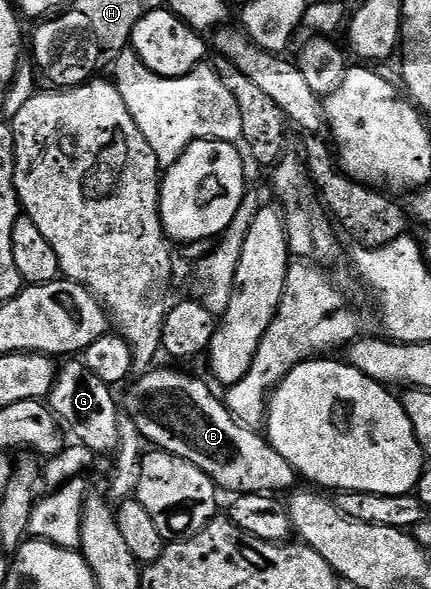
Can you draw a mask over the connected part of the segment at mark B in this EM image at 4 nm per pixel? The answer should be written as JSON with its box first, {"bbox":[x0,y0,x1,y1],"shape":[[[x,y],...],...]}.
{"bbox":[125,369,297,495],"shape":[[[151,369],[140,374],[139,380],[136,378],[130,384],[132,387],[127,395],[127,407],[125,403],[126,414],[135,422],[144,440],[152,448],[168,451],[170,455],[176,455],[197,465],[197,469],[204,471],[215,482],[216,488],[224,492],[227,490],[231,491],[230,493],[242,492],[244,495],[257,495],[287,490],[290,492],[296,486],[294,483],[297,482],[297,476],[289,463],[271,447],[259,431],[251,431],[248,427],[241,426],[231,416],[231,410],[228,409],[226,402],[220,396],[218,399],[211,392],[210,382],[202,383],[201,380],[193,379],[181,371],[155,370]]]}

